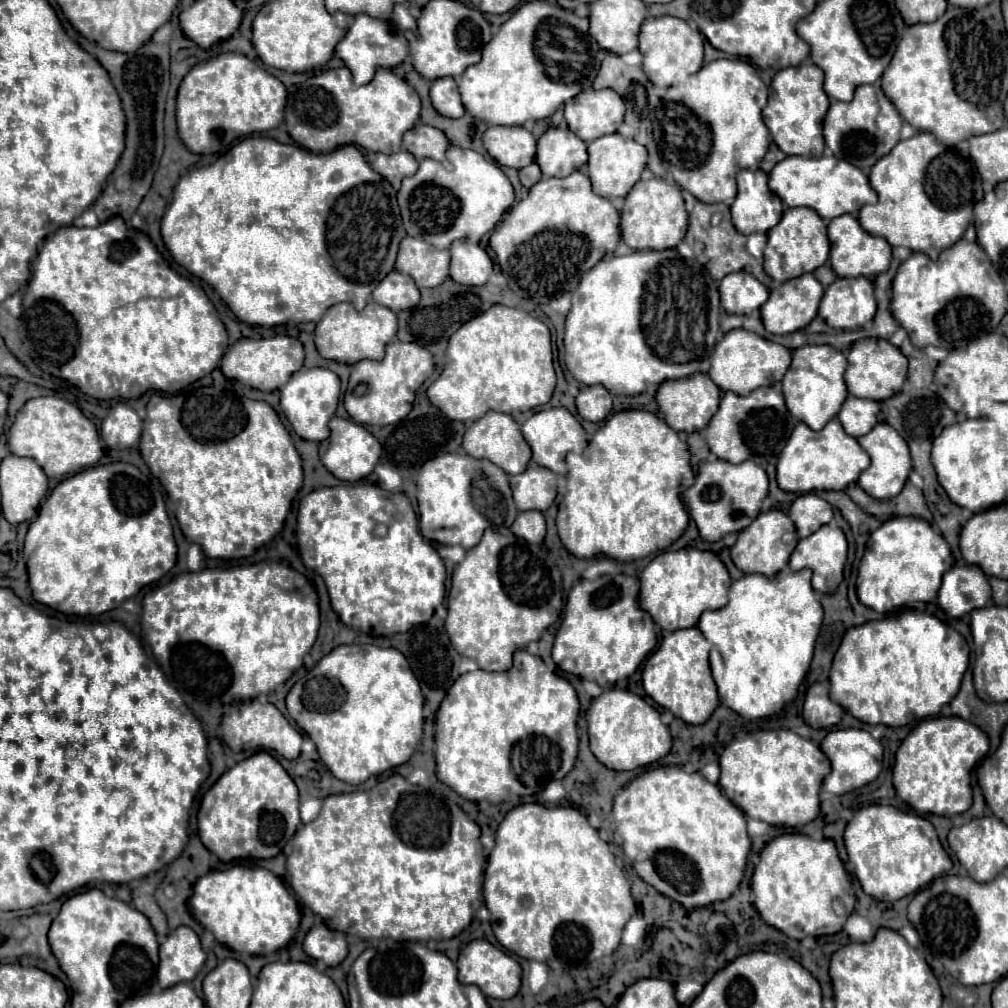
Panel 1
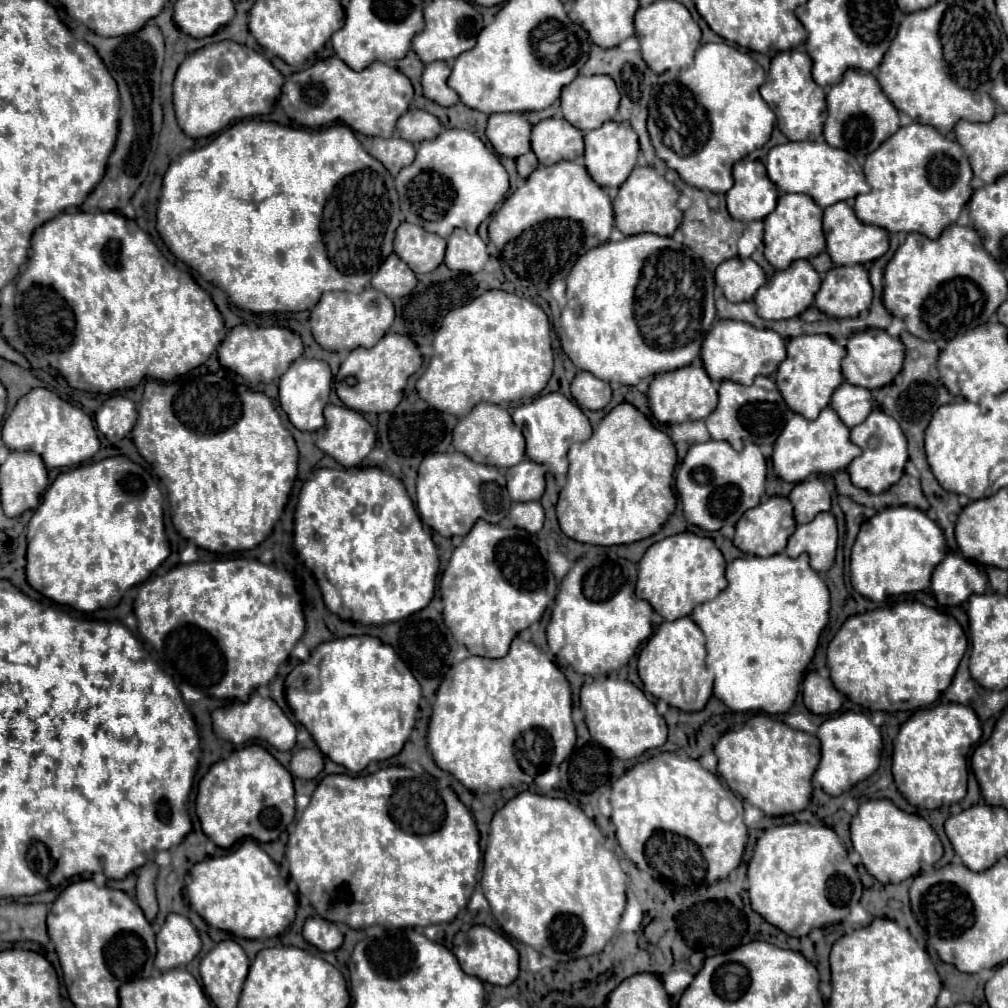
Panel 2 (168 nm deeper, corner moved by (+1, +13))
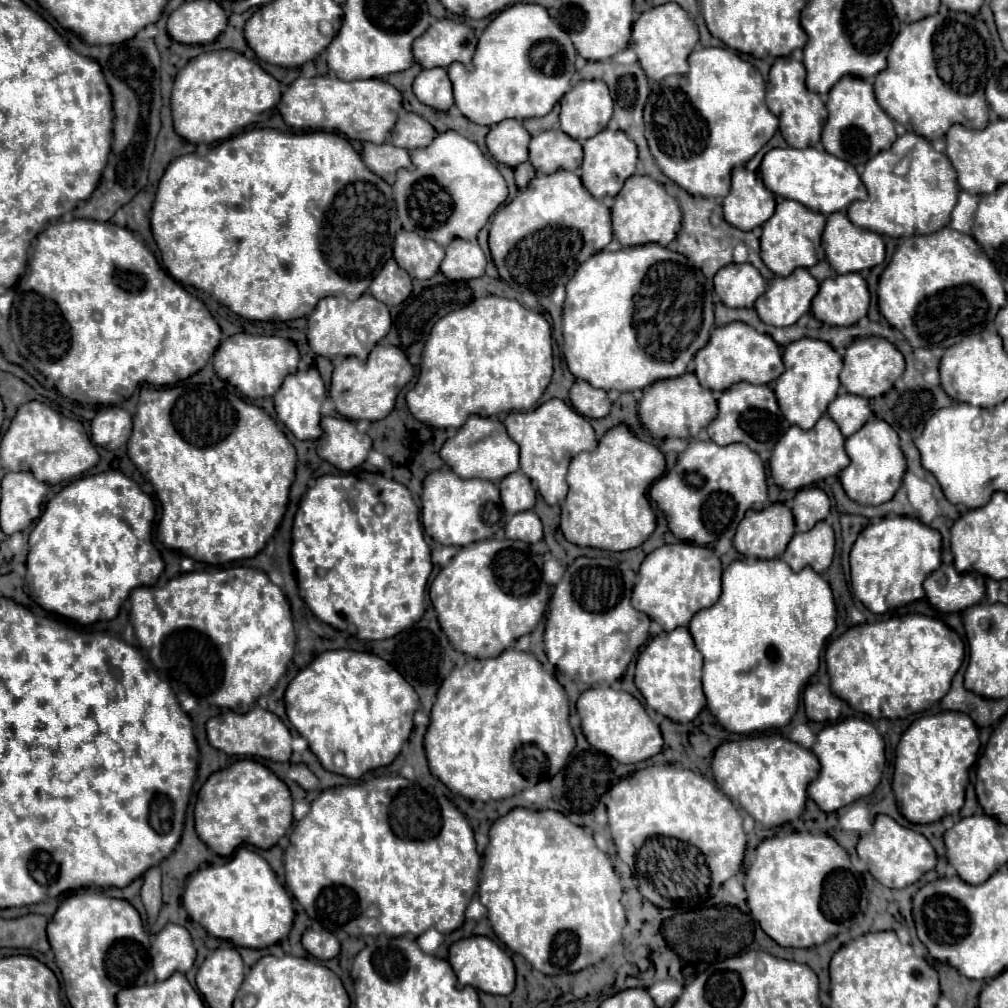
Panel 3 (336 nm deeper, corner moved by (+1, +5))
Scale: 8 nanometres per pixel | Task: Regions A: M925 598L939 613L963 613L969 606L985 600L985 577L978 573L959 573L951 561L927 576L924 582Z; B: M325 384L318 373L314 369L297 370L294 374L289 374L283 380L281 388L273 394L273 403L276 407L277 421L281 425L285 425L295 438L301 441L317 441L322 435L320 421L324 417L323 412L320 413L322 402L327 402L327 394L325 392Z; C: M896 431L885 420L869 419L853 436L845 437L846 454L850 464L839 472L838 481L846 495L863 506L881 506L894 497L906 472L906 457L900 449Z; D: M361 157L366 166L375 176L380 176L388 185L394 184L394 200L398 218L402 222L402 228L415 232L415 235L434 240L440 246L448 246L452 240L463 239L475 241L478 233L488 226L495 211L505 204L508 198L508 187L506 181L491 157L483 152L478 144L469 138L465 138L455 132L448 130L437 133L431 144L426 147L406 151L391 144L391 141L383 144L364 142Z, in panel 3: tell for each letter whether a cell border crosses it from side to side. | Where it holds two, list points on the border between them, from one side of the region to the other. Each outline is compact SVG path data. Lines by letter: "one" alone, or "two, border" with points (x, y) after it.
A: one
B: one
C: one
D: two, border (409, 151), (410, 167), (401, 167), (395, 173), (394, 183)

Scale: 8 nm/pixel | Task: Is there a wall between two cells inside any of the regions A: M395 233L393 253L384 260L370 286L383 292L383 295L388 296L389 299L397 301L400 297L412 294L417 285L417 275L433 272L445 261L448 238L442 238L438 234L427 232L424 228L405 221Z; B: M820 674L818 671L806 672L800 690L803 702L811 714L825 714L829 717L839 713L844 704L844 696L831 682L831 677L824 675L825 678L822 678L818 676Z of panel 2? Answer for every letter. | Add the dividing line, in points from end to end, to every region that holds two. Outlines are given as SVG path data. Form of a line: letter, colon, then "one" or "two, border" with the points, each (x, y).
A: two, border (393, 253), (405, 261), (416, 275)
B: one

